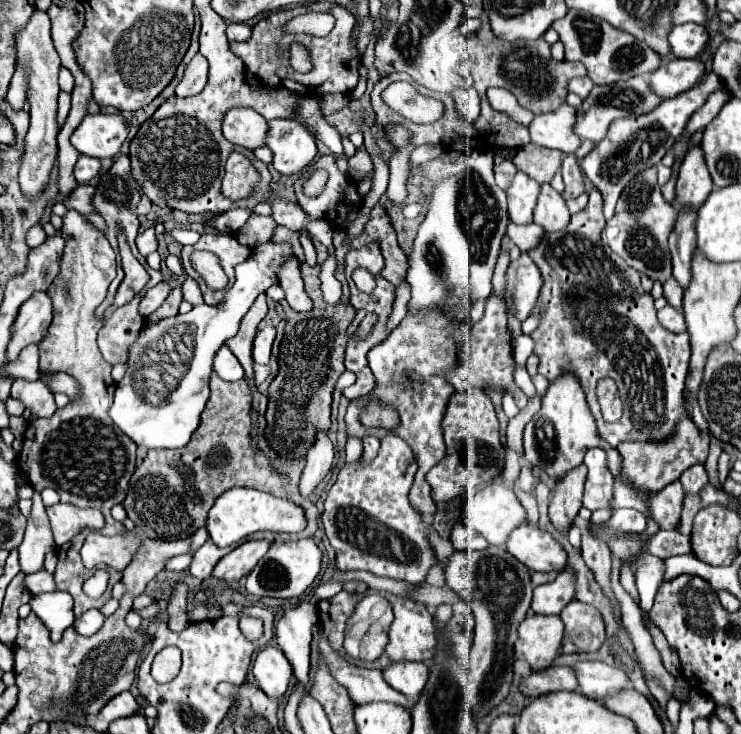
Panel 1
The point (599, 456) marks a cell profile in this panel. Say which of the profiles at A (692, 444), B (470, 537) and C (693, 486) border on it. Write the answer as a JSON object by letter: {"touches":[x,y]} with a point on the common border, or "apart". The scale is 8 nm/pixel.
{"A":{"touches":[612,492]},"B":"apart","C":"apart"}

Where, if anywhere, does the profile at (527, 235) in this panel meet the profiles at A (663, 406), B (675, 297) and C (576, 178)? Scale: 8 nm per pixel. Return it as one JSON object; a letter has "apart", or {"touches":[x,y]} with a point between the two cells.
{"A":{"touches":[538,243]},"B":"apart","C":"apart"}

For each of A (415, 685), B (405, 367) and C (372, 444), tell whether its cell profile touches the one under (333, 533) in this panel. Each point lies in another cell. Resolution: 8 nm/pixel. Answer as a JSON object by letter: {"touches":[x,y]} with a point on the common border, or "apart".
{"A":"apart","B":{"touches":[415,472]},"C":{"touches":[375,456]}}

